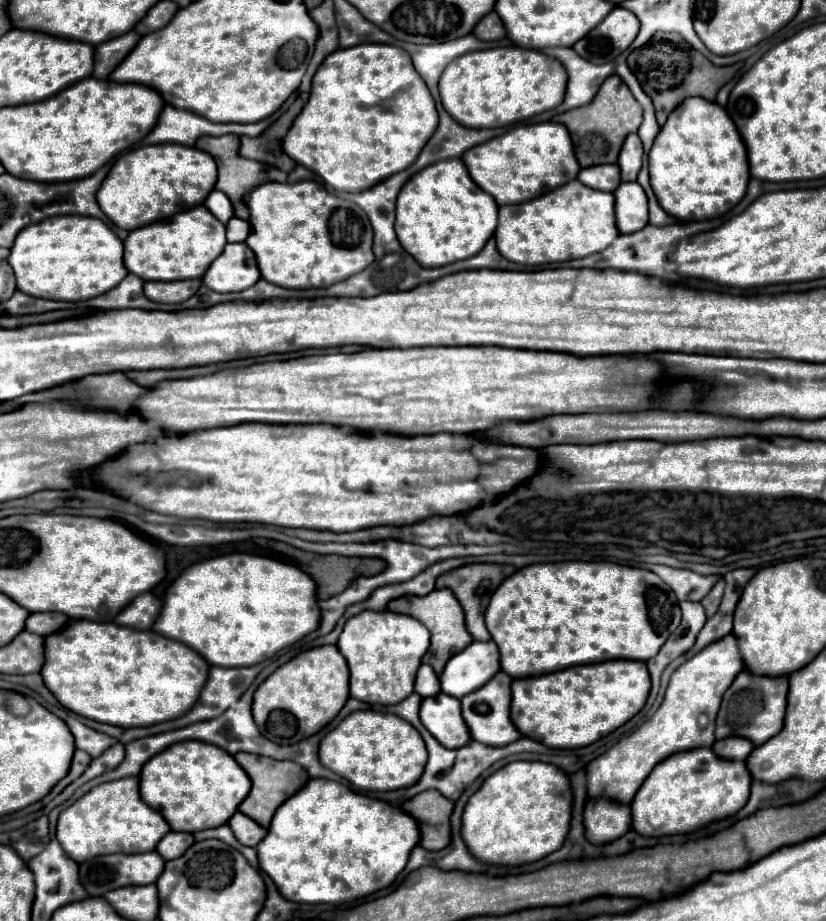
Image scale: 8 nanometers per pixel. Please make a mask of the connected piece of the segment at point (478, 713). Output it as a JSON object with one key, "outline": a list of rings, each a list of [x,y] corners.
{"outline":[[[498,671],[484,687],[478,691],[472,691],[464,695],[462,701],[462,717],[466,719],[466,725],[472,733],[472,739],[478,739],[480,743],[502,747],[506,743],[514,743],[514,739],[520,739],[520,731],[510,723],[510,685],[512,677],[504,671]]]}

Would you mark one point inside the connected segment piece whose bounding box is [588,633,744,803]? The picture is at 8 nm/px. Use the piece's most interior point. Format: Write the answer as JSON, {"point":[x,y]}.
{"point":[685,720]}

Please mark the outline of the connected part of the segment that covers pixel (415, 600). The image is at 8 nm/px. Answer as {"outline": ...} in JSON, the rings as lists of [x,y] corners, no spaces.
{"outline":[[[434,589],[432,593],[424,595],[424,597],[418,597],[418,595],[404,595],[404,597],[398,597],[398,599],[392,599],[388,603],[388,609],[394,611],[394,613],[406,613],[406,615],[412,615],[416,617],[418,621],[422,621],[430,633],[432,633],[432,639],[430,639],[430,649],[428,649],[428,655],[426,655],[426,661],[434,667],[434,671],[440,675],[446,661],[460,653],[462,649],[466,649],[474,639],[472,635],[468,633],[466,629],[466,623],[464,623],[464,611],[458,603],[458,599],[454,599],[454,593],[450,589]]]}

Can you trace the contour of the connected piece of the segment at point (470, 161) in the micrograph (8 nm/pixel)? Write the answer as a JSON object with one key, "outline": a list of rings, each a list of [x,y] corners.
{"outline":[[[550,121],[514,127],[506,135],[474,147],[474,151],[466,151],[462,159],[470,171],[470,177],[486,193],[490,193],[498,205],[536,199],[538,195],[576,179],[580,171],[568,129],[562,123]]]}

